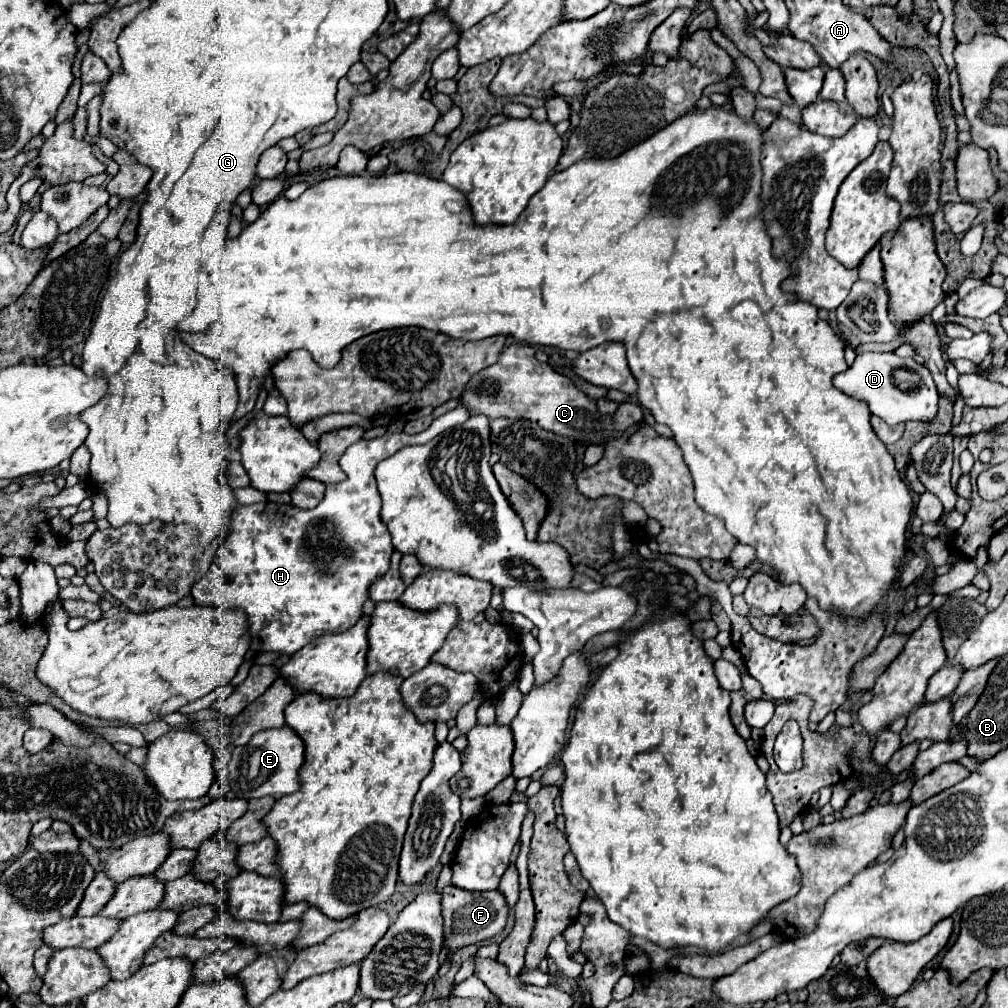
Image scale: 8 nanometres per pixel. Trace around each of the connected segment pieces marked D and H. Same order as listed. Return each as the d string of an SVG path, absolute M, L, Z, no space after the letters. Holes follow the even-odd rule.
M893 352L857 354L853 366L833 378L833 386L843 394L865 402L869 406L869 412L885 420L889 426L909 420L931 422L937 414L939 396L935 392L935 382L931 380L927 368L923 364L917 364L913 358L899 358ZM897 370L901 370L901 376L897 376Z
M459 406L459 408L451 410L451 412L435 418L435 420L431 422L431 426L429 426L427 430L419 432L419 434L413 434L413 436L403 434L403 432L401 432L401 434L383 434L383 436L373 438L373 440L359 440L359 442L351 444L351 446L345 450L345 454L339 458L339 466L341 466L341 470L347 474L347 478L345 478L343 482L329 484L327 490L325 490L323 502L319 502L319 504L317 504L315 508L311 508L311 510L299 510L299 508L295 508L295 506L291 506L291 504L275 504L275 502L257 502L257 504L249 504L249 506L239 506L239 504L237 504L235 510L233 510L233 514L231 514L231 522L229 522L231 532L229 532L227 540L225 540L226 535L219 536L214 539L203 552L203 555L206 550L209 551L209 554L212 554L212 550L216 549L213 546L217 545L217 552L214 551L213 554L215 554L215 556L213 555L213 562L211 561L210 564L211 568L209 568L207 574L205 574L201 580L197 580L195 586L193 586L191 596L193 596L195 604L203 604L203 606L209 606L209 604L211 604L211 606L219 606L219 608L243 608L243 610L247 612L247 616L249 616L249 630L251 630L251 636L253 636L253 640L251 640L251 652L253 652L253 654L281 652L281 654L291 656L291 654L299 652L305 644L309 644L311 640L319 638L319 636L323 636L323 634L339 634L339 632L349 630L349 628L361 618L361 608L363 608L363 604L369 600L369 586L371 586L375 580L379 580L379 576L383 576L383 574L389 570L389 560L391 560L391 554L393 554L391 536L389 536L389 532L387 532L387 526L385 526L385 524L381 522L381 518L379 518L381 496L379 496L379 492L377 492L377 484L375 484L375 476L373 476L375 466L377 466L381 460L393 456L393 454L395 454L397 450L401 450L403 446L427 444L427 442L433 440L437 434L445 432L447 428L453 428L453 426L463 424L469 416L471 416L471 414L467 412L467 408Z

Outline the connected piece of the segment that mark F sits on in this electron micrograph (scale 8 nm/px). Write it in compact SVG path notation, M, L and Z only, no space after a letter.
M445 886L443 888L443 920L445 920L445 928L443 928L445 944L443 946L447 948L449 958L453 952L457 952L465 946L473 946L473 944L479 944L483 940L489 940L489 938L501 934L505 928L505 922L507 922L507 914L509 914L509 908L499 890L463 892L461 888Z

